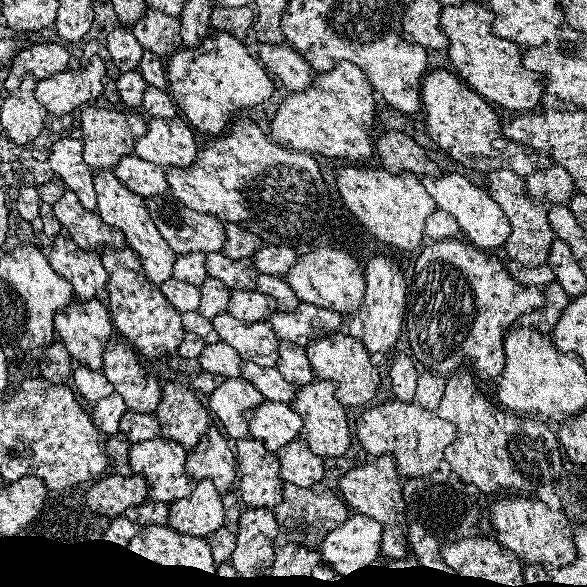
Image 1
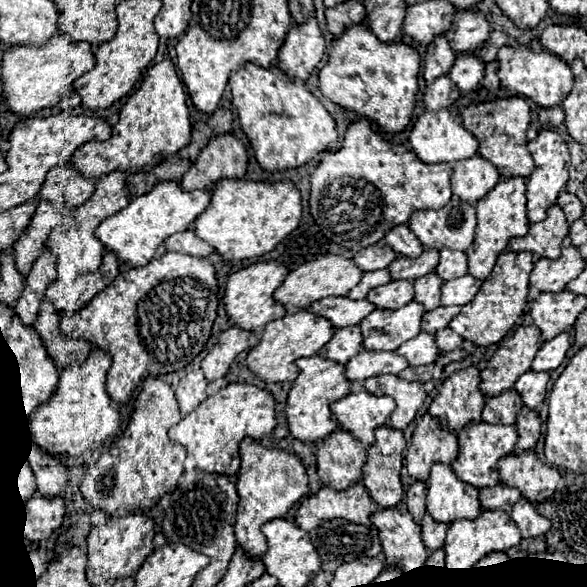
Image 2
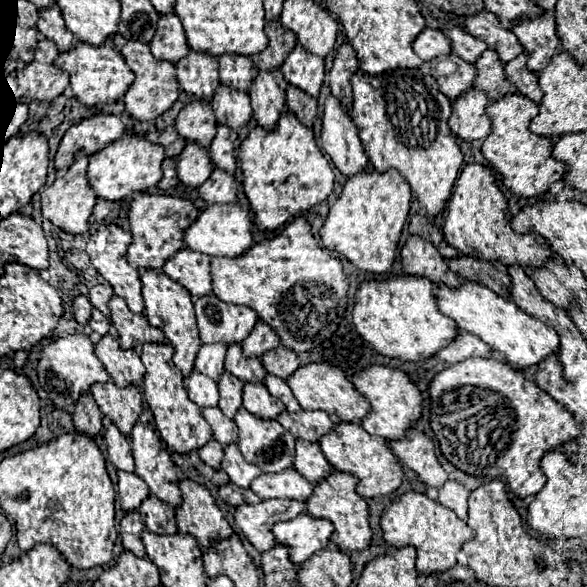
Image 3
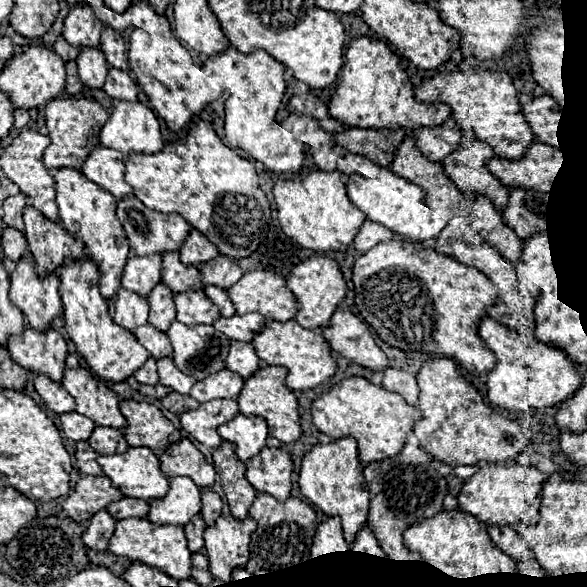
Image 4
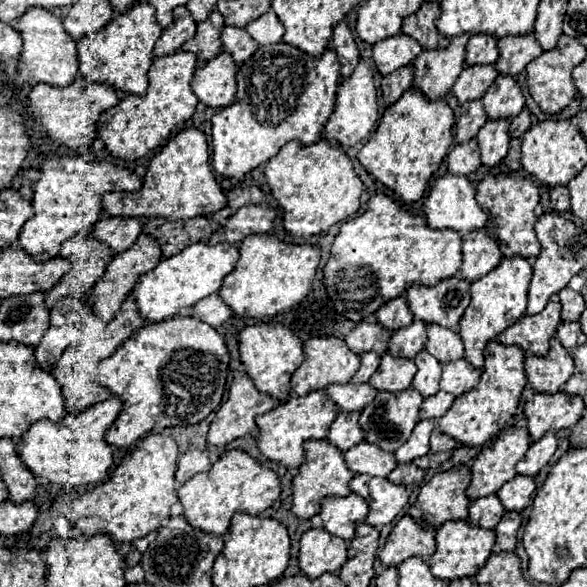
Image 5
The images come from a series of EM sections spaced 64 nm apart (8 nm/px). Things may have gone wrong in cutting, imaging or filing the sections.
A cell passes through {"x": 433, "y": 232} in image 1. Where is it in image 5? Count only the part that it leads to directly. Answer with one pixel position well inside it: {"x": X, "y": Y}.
{"x": 213, "y": 311}

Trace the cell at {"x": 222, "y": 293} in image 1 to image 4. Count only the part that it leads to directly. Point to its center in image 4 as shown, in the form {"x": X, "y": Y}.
{"x": 162, "y": 311}

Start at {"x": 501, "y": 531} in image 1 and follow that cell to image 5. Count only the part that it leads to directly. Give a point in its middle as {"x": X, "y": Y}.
{"x": 90, "y": 570}

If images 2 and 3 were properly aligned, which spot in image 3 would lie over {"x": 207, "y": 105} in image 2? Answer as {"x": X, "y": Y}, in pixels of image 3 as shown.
{"x": 431, "y": 215}

